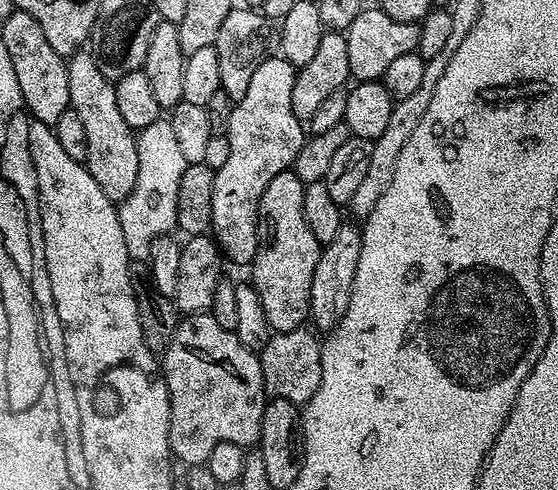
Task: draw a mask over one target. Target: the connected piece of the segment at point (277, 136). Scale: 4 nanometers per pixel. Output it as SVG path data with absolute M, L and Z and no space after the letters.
M270 57L258 65L254 78L242 101L234 104L230 113L228 140L230 141L230 157L222 169L218 169L214 177L214 205L212 206L211 234L214 236L220 254L232 263L251 264L256 258L258 249L258 233L256 218L258 205L262 201L262 193L266 193L266 185L278 177L278 173L289 170L298 157L298 149L302 149L306 138L306 127L301 119L294 117L294 108L290 106L290 97L294 90L297 68L290 65L283 57Z

